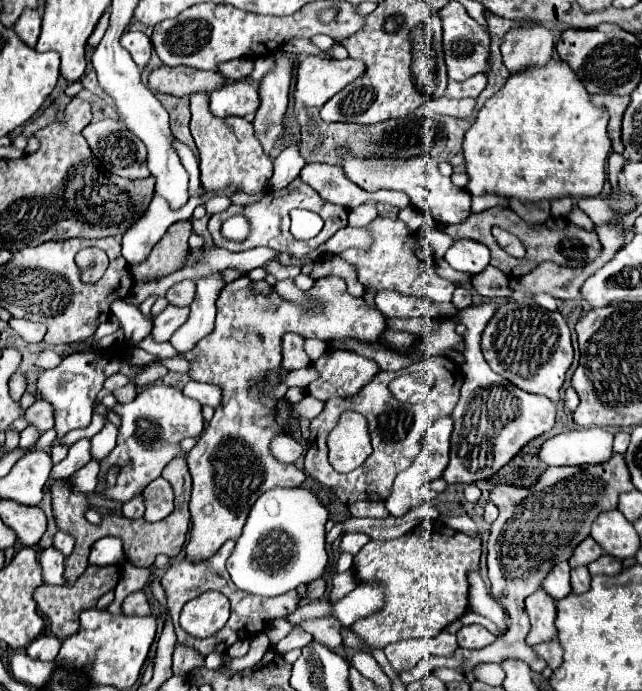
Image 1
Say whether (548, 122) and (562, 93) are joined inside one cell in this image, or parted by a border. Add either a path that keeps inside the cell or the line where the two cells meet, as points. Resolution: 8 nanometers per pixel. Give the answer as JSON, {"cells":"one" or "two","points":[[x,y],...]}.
{"cells":"one","points":[[548,108]]}

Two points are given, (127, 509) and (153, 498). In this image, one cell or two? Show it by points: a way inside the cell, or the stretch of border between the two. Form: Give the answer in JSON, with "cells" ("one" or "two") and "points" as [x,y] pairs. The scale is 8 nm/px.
{"cells":"two","points":[[142,494],[145,506],[143,519]]}

